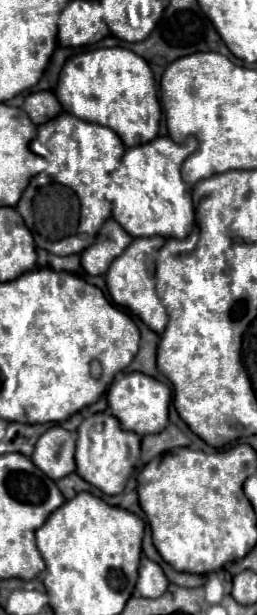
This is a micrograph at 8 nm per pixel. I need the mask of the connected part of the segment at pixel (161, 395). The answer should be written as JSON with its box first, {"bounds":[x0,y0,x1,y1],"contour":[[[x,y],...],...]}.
{"bounds":[108,372,172,436],"contour":[[[126,372],[118,380],[112,382],[108,390],[108,406],[112,416],[120,422],[120,426],[128,432],[136,432],[138,436],[146,434],[158,434],[168,424],[168,406],[170,406],[172,392],[166,384],[158,382],[152,376],[146,376],[142,372]]]}

